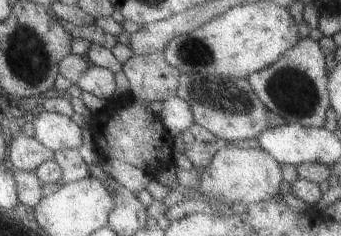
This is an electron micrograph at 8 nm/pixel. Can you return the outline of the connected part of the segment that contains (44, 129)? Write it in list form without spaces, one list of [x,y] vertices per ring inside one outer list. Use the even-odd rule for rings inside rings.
[[[40,111],[32,118],[32,137],[53,152],[77,150],[82,143],[81,130],[68,116]]]

